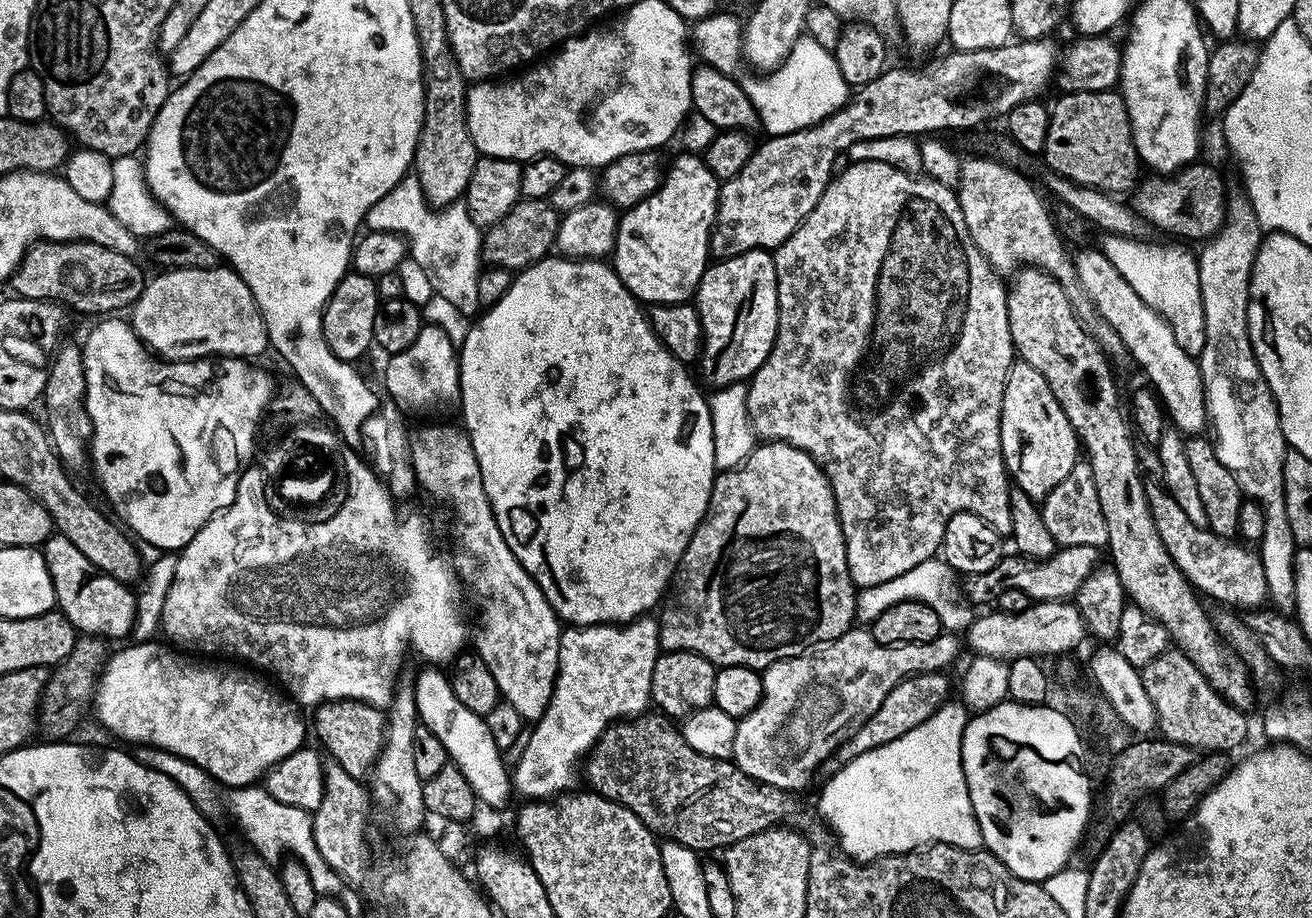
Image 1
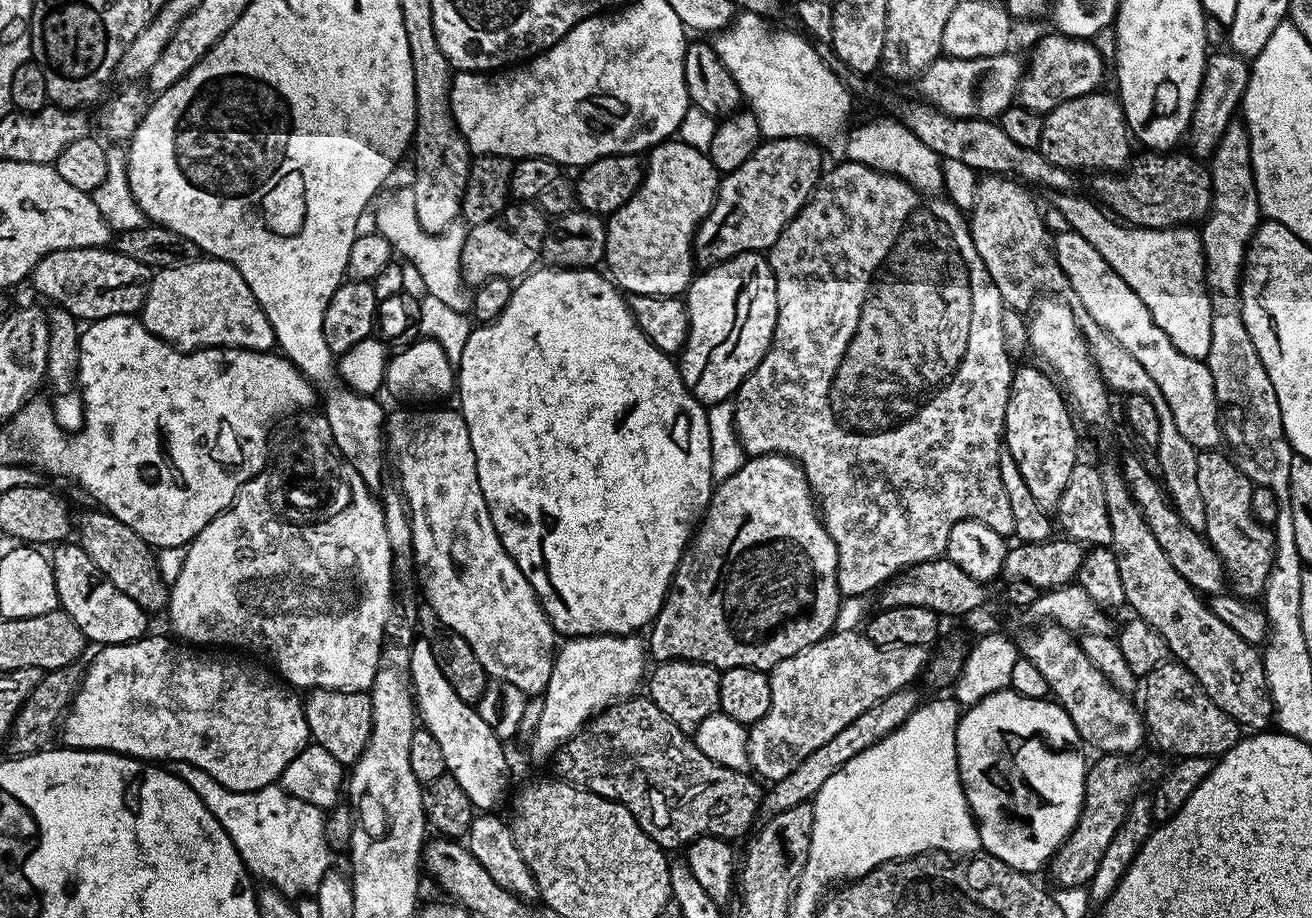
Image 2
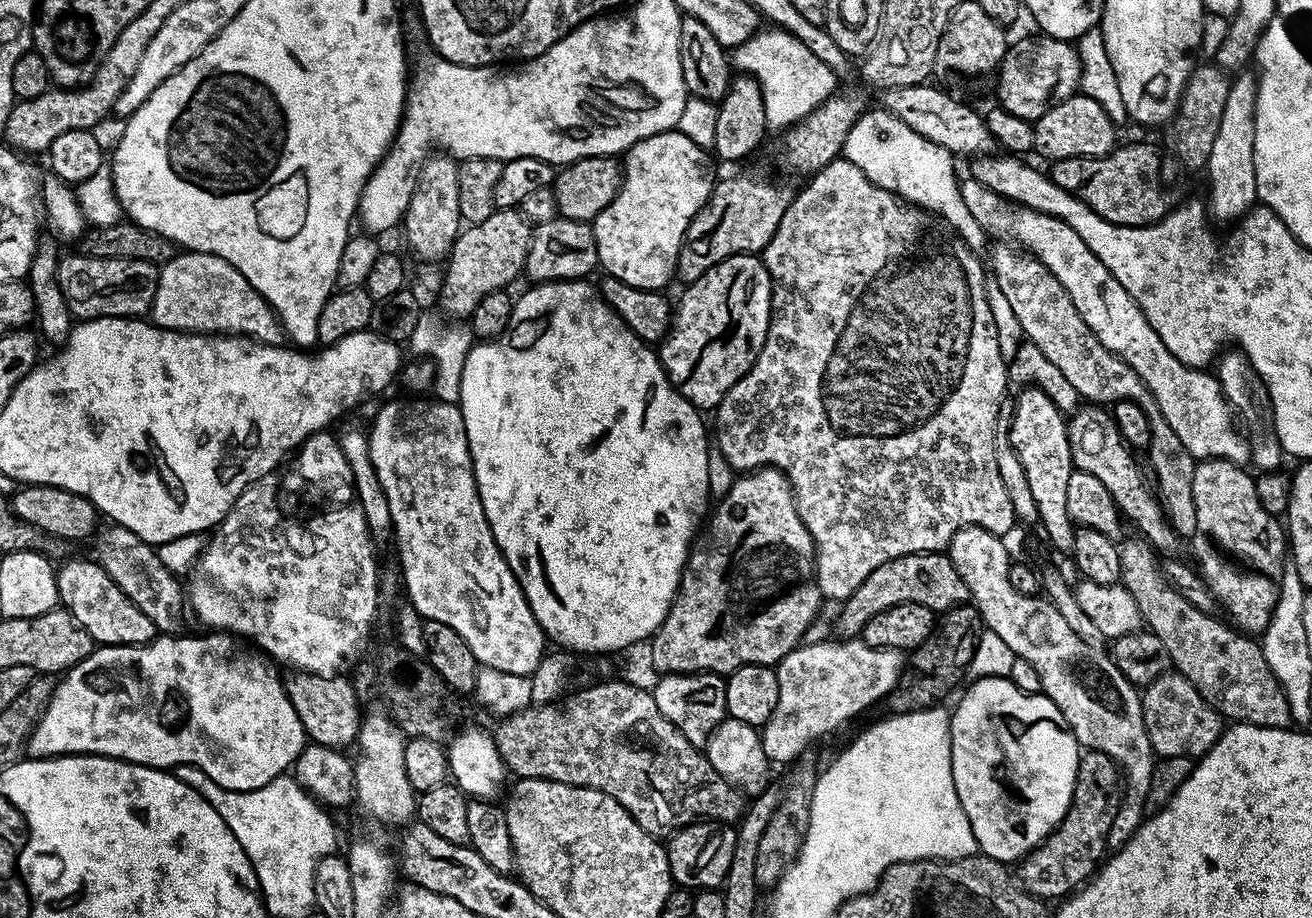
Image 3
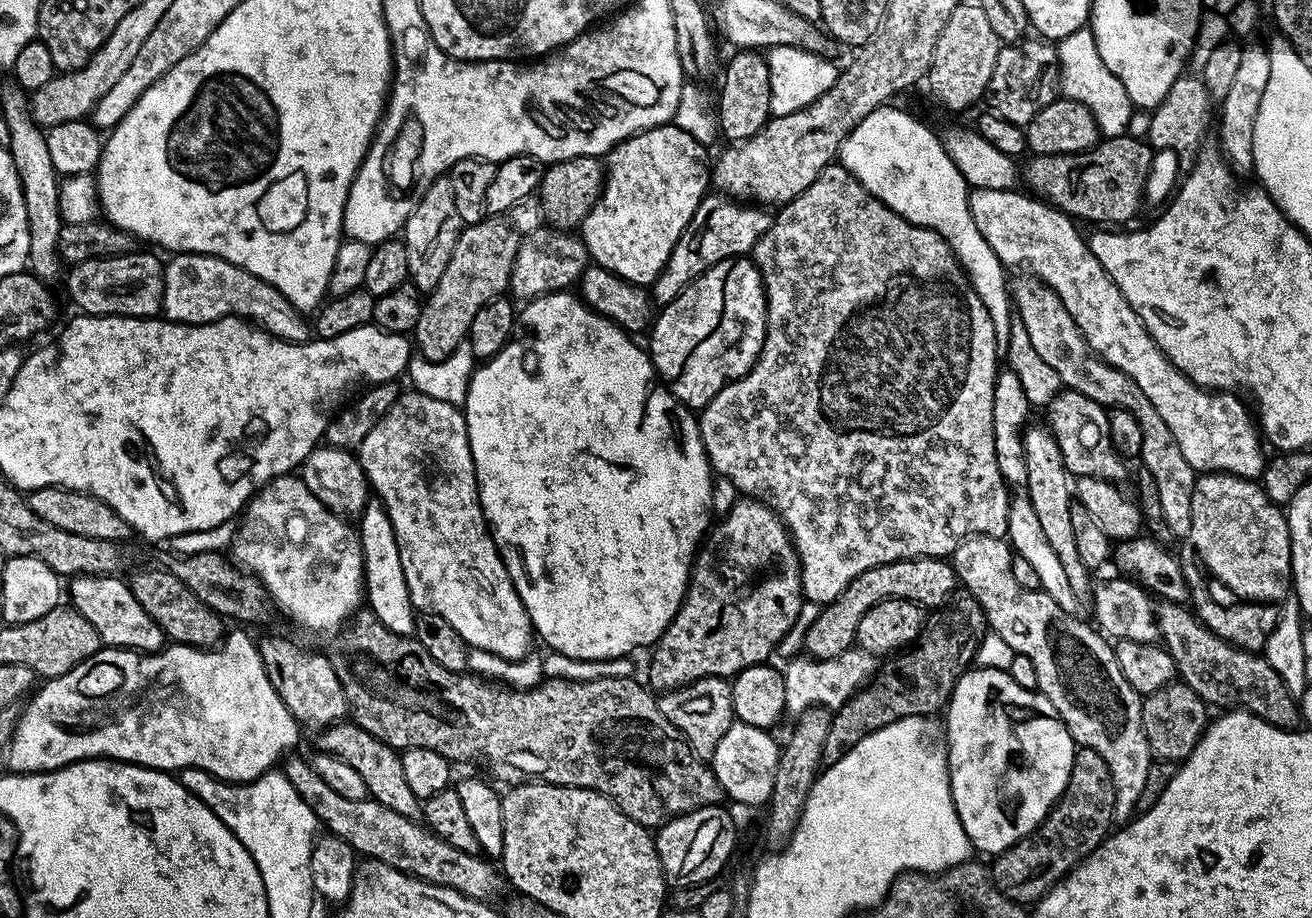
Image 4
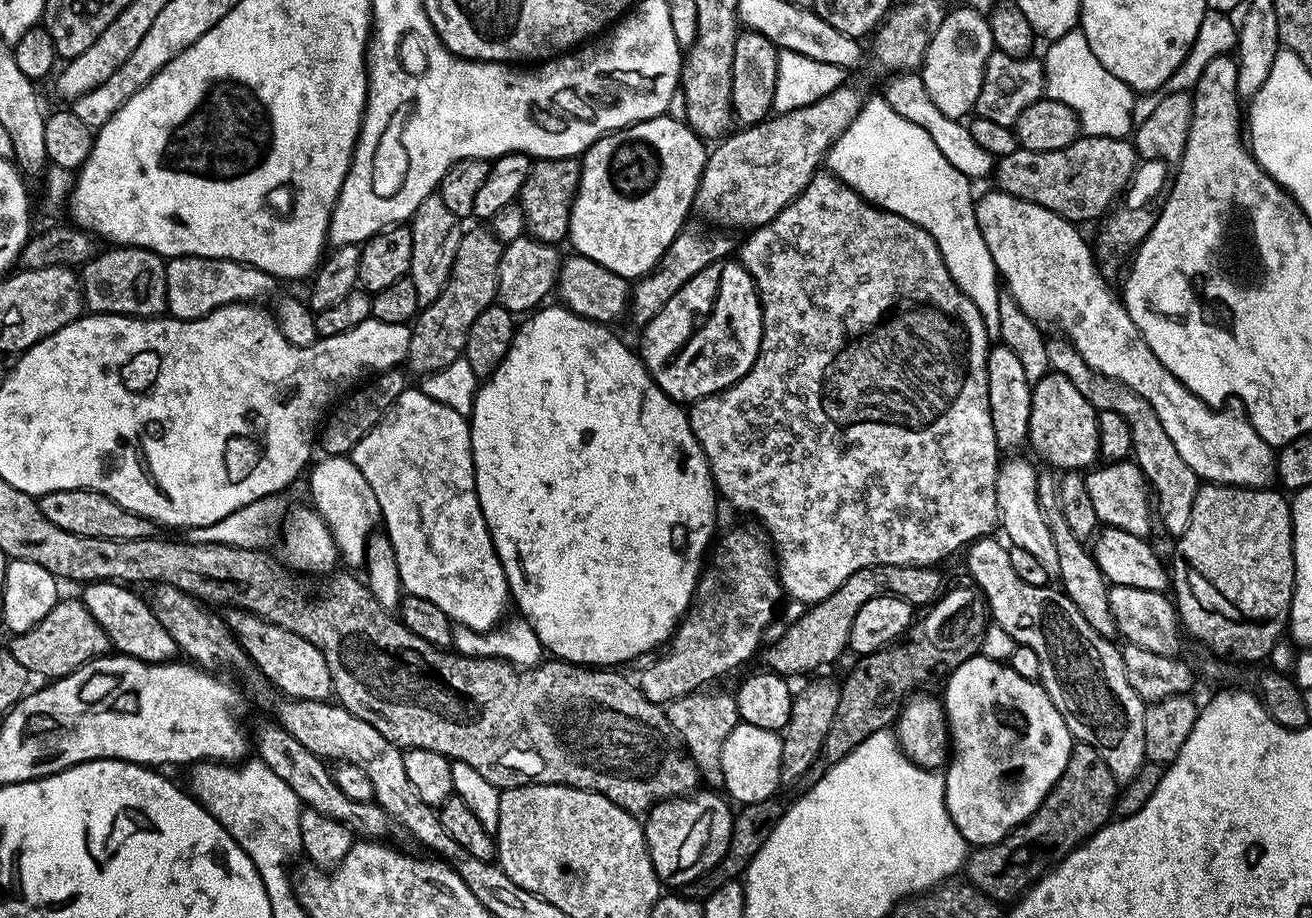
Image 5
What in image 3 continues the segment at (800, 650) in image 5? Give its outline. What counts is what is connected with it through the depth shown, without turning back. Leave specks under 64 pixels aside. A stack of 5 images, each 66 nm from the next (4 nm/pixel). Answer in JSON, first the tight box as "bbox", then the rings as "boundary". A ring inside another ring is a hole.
{"bbox":[839,552,969,638],"boundary":[[[944,552],[906,554],[878,566],[878,570],[874,570],[874,574],[870,574],[870,578],[866,578],[866,582],[862,582],[862,586],[858,586],[858,590],[854,590],[854,594],[850,594],[850,598],[839,605],[839,635],[844,638],[859,637],[864,631],[866,622],[870,622],[870,618],[874,618],[874,614],[882,614],[882,610],[890,610],[890,606],[917,604],[926,606],[931,612],[937,614],[948,614],[951,608],[956,608],[959,604],[964,603],[967,605],[969,600],[968,587],[966,582],[962,582],[962,574],[958,574],[958,570],[954,570],[954,562]]]}

